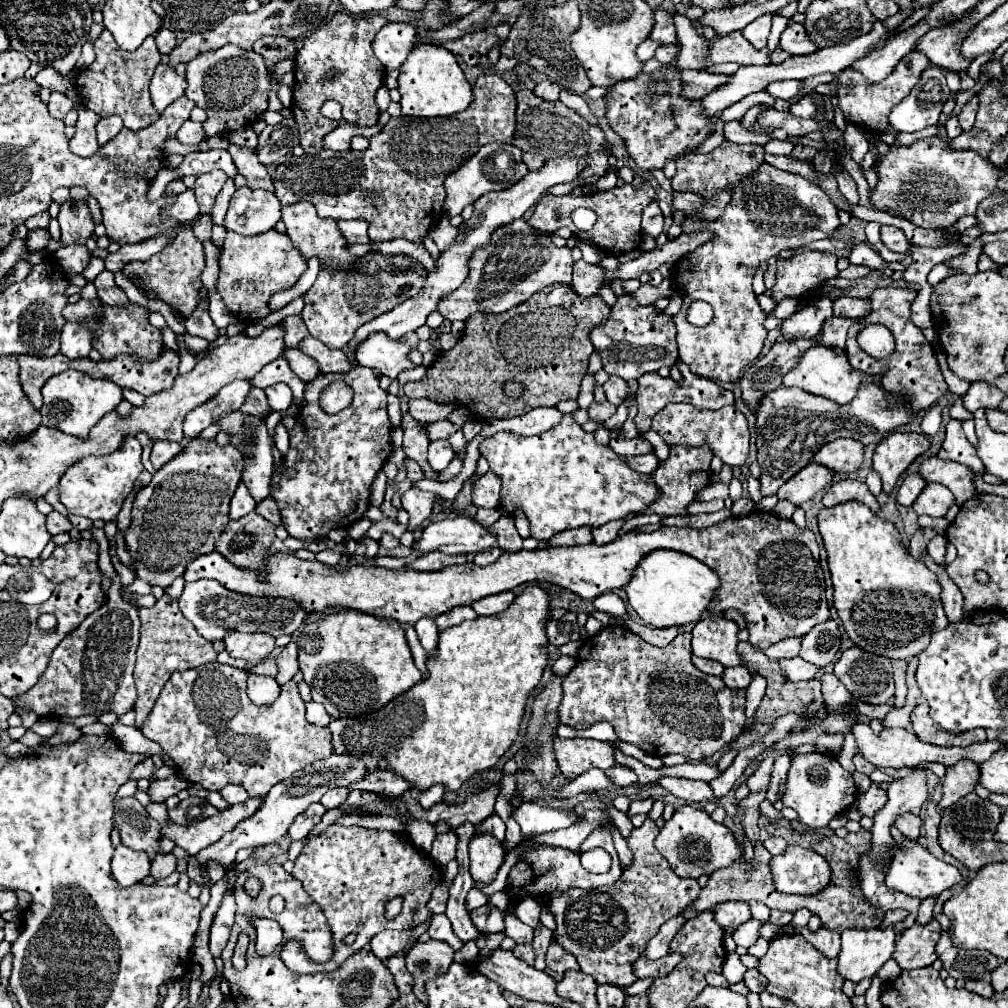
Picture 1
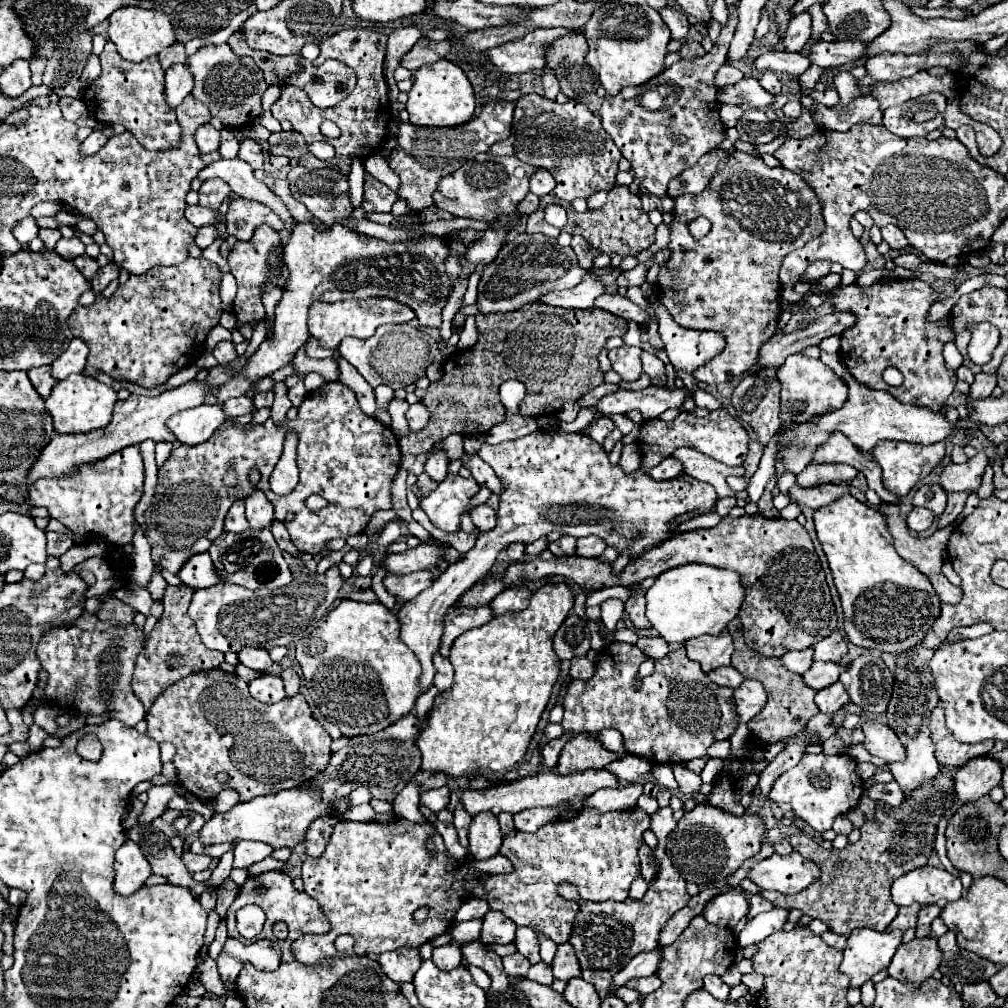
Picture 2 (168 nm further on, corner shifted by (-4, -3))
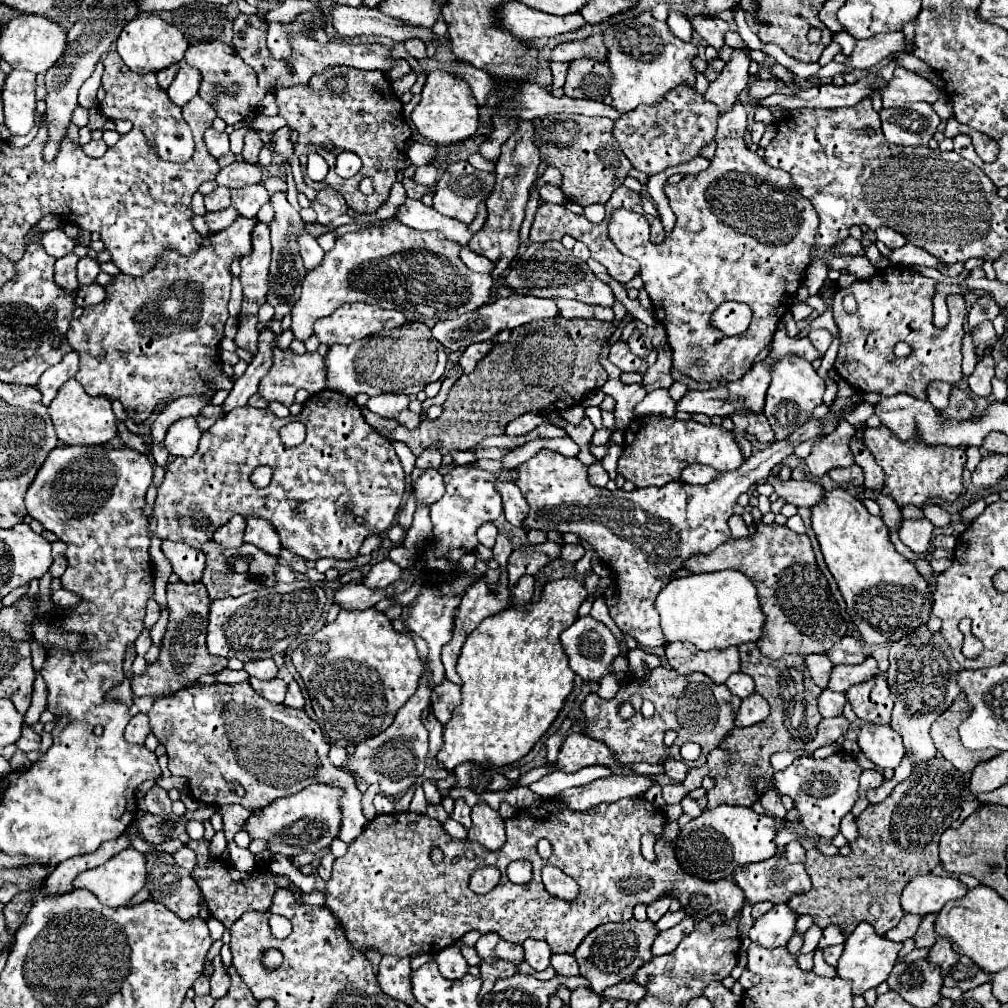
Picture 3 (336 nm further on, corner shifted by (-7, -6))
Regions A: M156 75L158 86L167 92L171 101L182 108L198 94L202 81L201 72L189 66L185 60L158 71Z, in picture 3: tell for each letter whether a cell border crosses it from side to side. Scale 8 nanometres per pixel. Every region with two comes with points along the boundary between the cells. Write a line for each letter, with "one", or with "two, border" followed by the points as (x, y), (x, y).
A: two, border (180, 64), (173, 78), (166, 91)

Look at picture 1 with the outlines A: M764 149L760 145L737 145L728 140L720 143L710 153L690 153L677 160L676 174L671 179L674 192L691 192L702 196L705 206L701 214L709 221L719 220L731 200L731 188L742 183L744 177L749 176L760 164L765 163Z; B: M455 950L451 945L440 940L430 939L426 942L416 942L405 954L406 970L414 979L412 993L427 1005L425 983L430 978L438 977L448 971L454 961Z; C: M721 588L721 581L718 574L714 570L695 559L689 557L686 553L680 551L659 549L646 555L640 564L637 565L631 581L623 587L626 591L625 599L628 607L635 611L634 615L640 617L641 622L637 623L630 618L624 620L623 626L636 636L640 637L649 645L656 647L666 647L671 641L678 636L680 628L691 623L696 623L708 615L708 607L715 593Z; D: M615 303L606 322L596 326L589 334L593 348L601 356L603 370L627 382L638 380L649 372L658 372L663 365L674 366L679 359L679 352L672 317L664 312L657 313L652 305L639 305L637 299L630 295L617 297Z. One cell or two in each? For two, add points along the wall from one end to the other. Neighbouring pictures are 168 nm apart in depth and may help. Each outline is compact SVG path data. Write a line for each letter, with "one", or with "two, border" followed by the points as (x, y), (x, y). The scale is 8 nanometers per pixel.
A: one
B: one
C: two, border (640, 623), (658, 628), (678, 627)
D: one

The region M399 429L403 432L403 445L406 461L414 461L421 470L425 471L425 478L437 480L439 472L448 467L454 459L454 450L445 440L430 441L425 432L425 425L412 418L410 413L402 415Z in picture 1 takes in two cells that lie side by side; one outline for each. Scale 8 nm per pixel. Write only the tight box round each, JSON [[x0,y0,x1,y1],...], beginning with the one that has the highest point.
[[399,412,439,480],[427,440,454,472]]

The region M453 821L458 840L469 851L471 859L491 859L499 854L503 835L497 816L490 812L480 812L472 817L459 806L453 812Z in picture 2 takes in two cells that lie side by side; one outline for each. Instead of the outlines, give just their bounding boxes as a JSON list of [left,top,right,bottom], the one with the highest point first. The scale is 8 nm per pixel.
[[453,806,473,849],[468,812,503,860]]

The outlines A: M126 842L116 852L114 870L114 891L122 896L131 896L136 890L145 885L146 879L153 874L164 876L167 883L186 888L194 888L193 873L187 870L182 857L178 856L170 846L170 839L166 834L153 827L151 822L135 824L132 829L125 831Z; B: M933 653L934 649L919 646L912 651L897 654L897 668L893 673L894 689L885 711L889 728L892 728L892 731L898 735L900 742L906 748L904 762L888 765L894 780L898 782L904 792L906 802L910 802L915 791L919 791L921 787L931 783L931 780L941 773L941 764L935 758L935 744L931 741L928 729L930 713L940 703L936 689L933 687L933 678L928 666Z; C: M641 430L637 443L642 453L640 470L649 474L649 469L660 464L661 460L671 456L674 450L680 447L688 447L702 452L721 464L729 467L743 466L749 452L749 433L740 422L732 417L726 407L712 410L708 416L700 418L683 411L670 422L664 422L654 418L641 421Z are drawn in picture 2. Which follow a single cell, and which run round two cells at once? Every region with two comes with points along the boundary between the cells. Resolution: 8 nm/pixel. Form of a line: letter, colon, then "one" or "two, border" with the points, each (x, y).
A: two, border (127, 839), (131, 839), (139, 847), (153, 872)
B: one
C: one

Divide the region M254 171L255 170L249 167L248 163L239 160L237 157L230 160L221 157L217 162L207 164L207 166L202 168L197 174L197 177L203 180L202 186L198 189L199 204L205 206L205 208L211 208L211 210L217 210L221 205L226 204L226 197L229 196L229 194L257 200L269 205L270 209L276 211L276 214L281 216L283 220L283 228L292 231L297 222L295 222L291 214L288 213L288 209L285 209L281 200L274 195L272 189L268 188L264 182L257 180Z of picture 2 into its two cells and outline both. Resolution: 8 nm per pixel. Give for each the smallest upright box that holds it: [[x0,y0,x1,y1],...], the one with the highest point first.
[[197,157,297,231],[198,178,231,210]]

